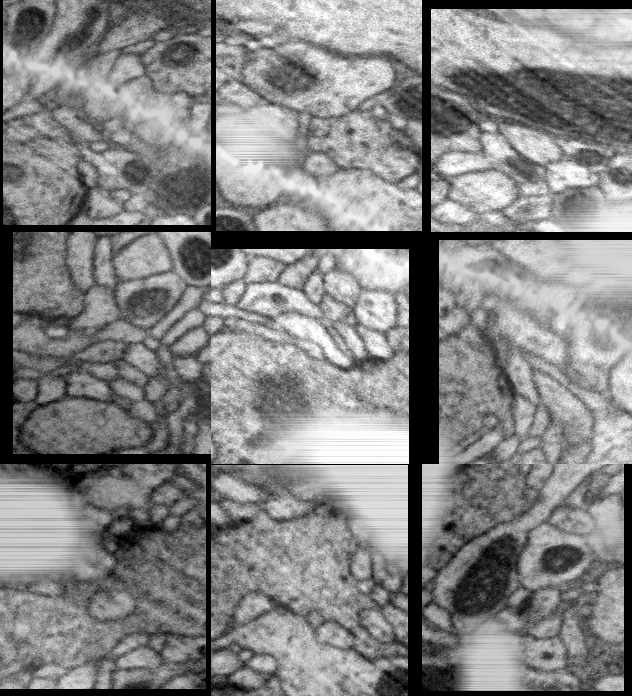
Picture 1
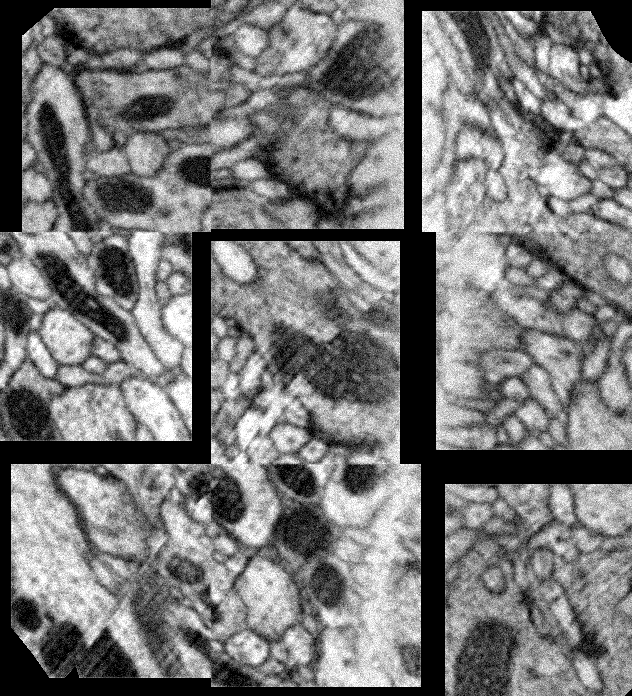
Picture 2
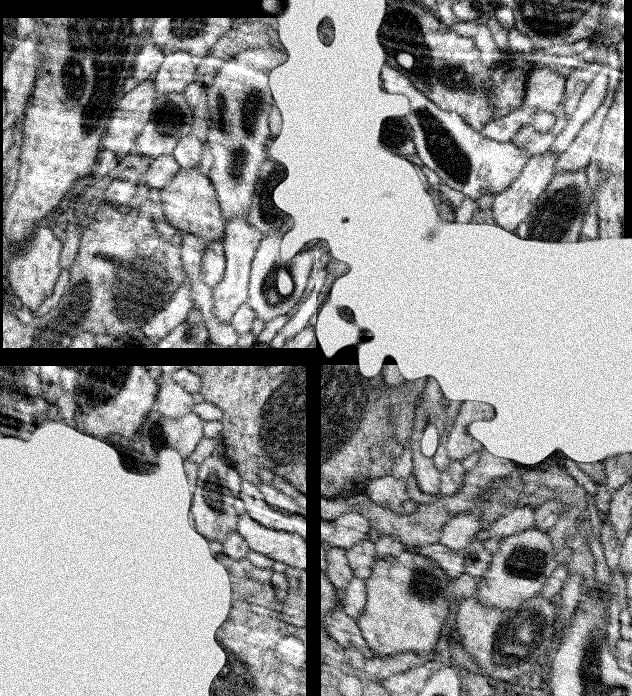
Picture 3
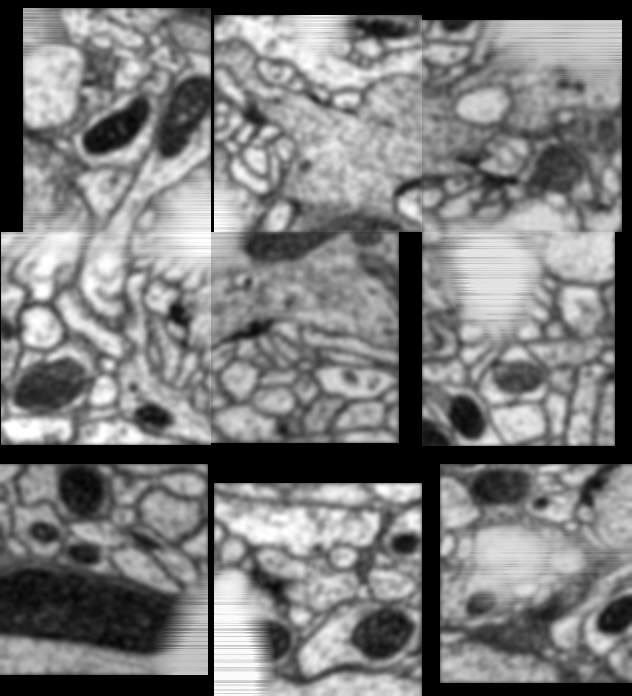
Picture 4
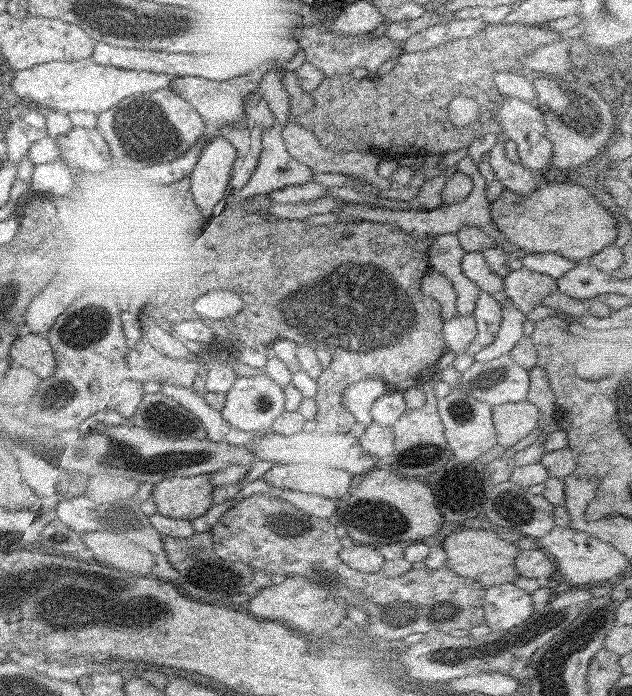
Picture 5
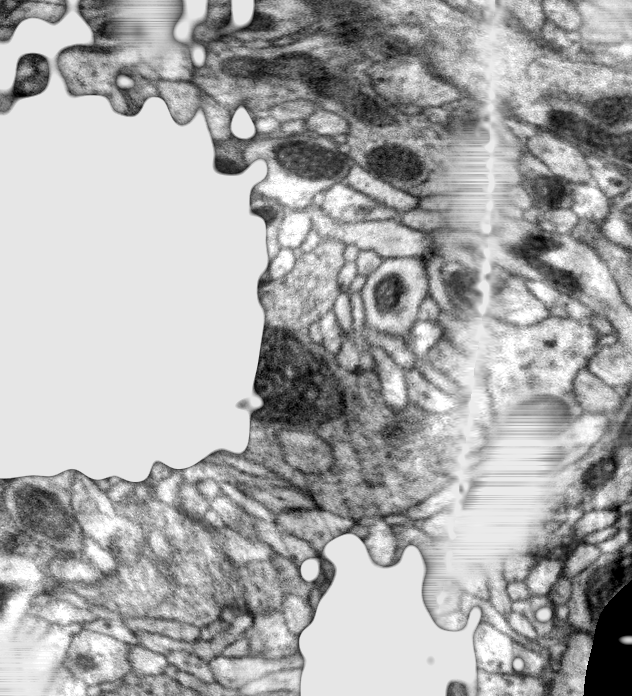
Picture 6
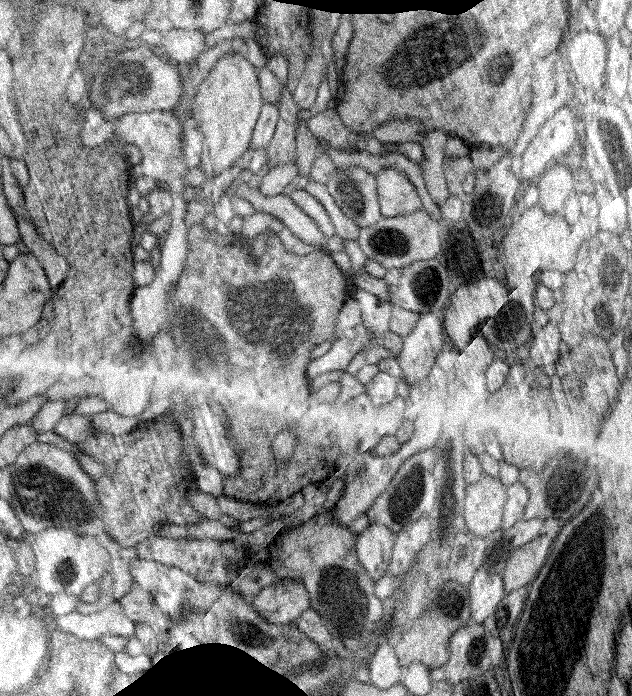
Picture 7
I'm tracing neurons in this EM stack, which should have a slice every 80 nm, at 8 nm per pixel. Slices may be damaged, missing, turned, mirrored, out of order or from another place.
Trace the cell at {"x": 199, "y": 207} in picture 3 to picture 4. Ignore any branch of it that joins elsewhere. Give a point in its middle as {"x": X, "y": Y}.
{"x": 164, "y": 514}

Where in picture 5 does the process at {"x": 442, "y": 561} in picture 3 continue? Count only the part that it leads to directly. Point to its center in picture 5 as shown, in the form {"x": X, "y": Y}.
{"x": 521, "y": 183}

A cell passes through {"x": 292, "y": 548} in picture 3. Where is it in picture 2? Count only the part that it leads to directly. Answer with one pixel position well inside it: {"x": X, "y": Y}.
{"x": 475, "y": 494}

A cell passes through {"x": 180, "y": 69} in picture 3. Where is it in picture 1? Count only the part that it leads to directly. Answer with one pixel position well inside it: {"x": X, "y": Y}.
{"x": 562, "y": 174}

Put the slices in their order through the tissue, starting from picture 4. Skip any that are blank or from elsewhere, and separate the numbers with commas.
4, 1, 7, 2, 5, 6, 3

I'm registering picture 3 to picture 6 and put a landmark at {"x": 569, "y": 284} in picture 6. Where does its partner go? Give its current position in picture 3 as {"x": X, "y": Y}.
{"x": 262, "y": 94}

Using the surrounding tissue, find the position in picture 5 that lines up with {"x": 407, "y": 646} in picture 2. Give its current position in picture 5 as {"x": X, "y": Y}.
{"x": 628, "y": 491}

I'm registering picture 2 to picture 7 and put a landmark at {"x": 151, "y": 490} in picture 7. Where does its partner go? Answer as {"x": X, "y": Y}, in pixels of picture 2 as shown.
{"x": 290, "y": 148}

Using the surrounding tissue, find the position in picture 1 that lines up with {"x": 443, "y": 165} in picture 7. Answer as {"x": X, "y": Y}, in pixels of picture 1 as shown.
{"x": 104, "y": 216}

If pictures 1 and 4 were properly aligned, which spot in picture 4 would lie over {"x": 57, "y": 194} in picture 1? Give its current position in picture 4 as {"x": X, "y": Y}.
{"x": 615, "y": 491}

